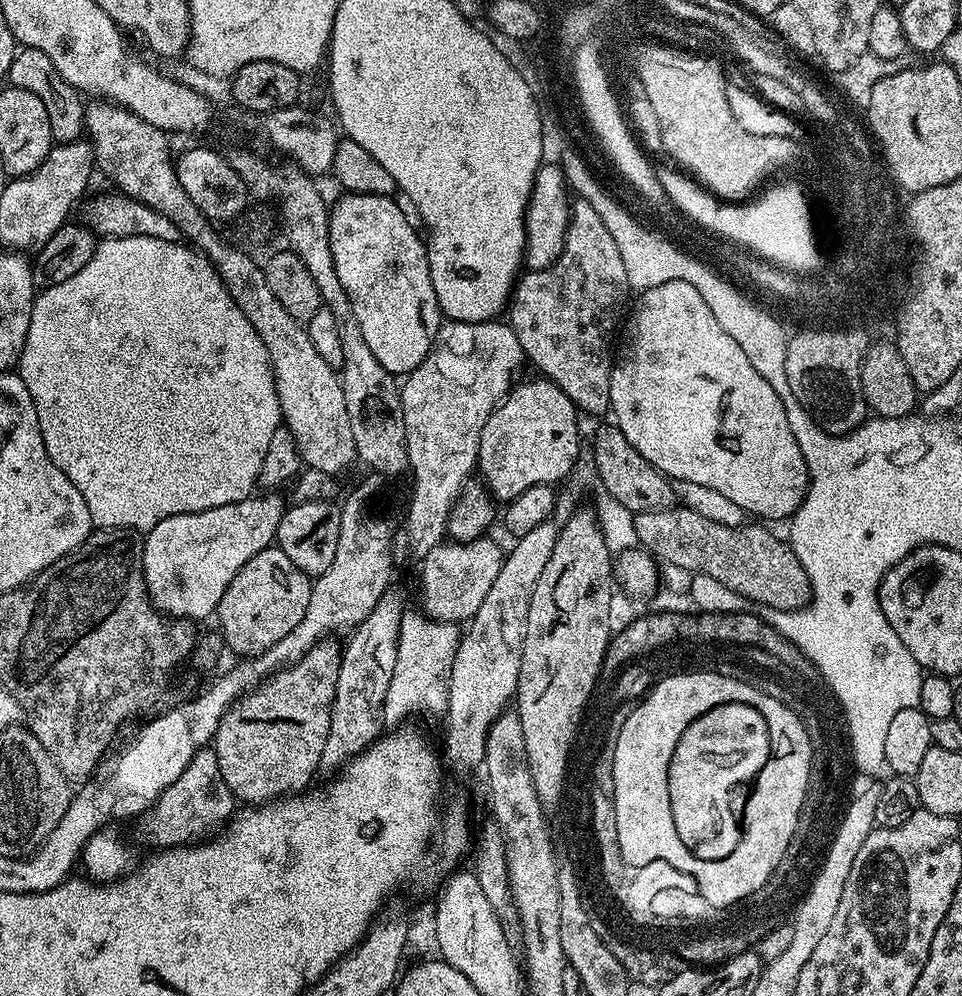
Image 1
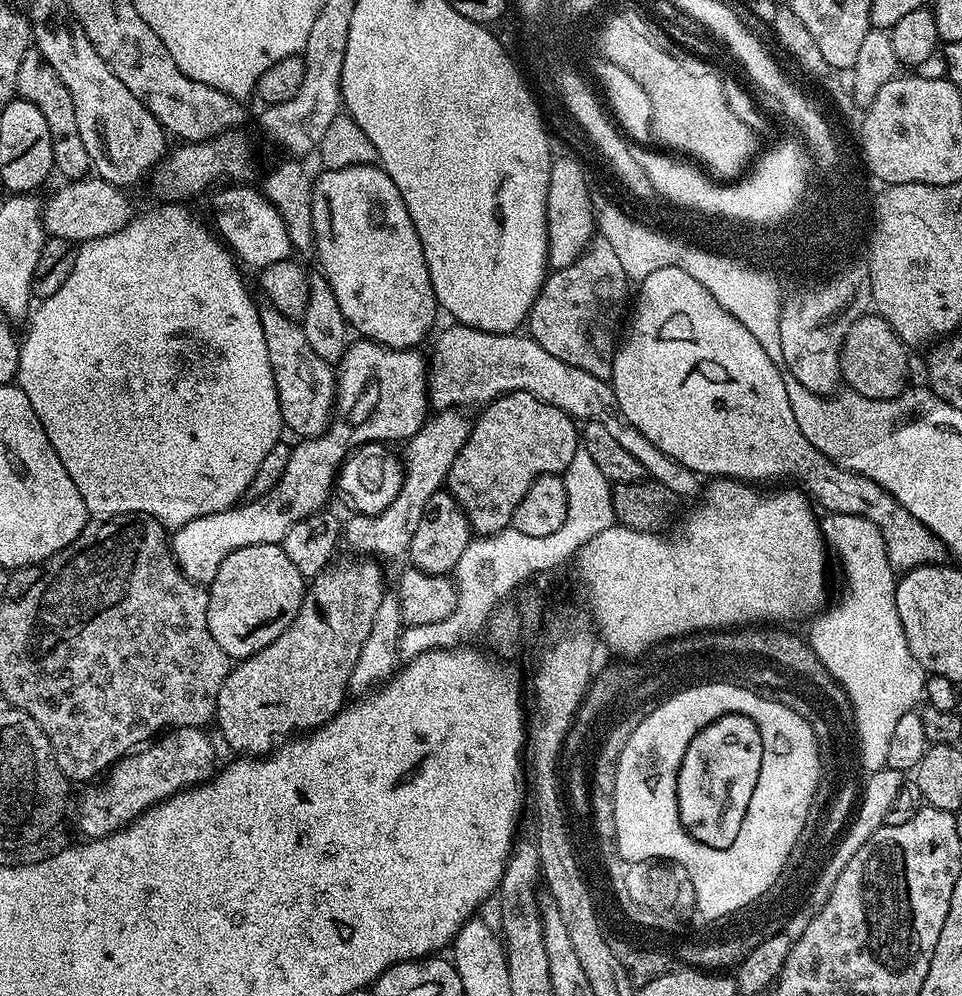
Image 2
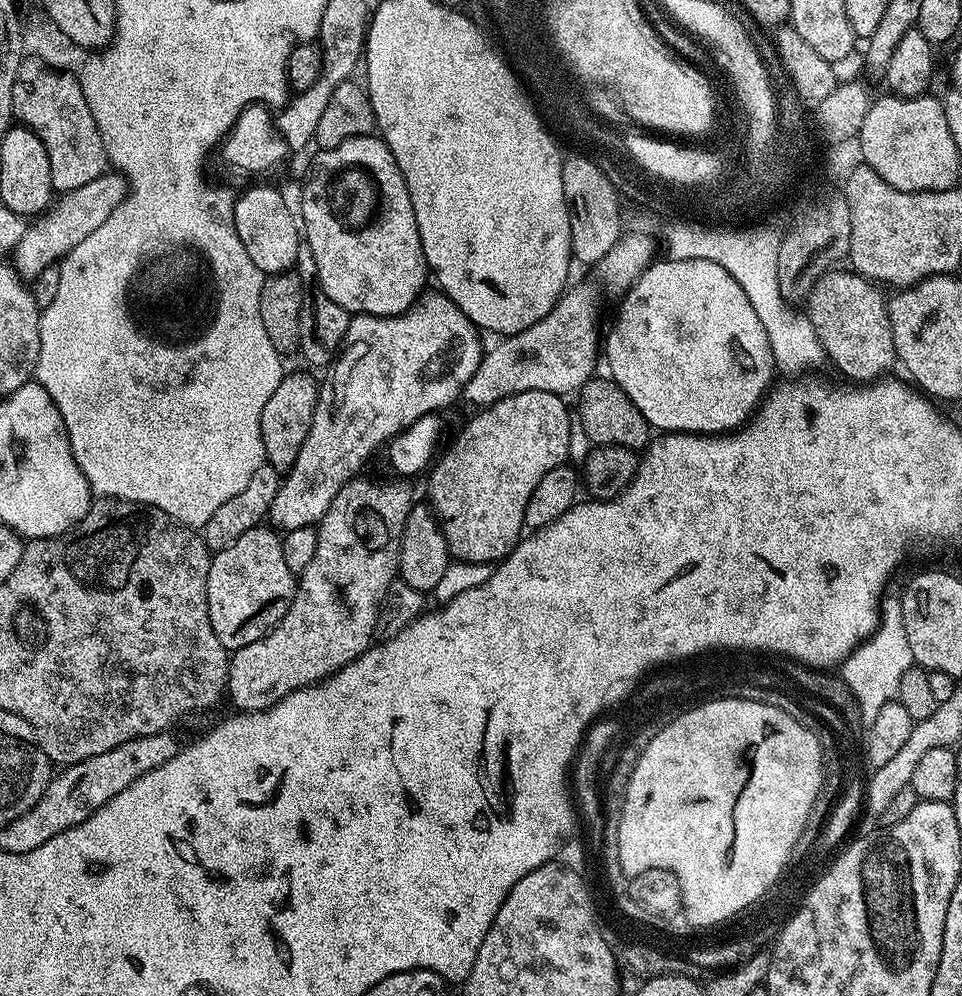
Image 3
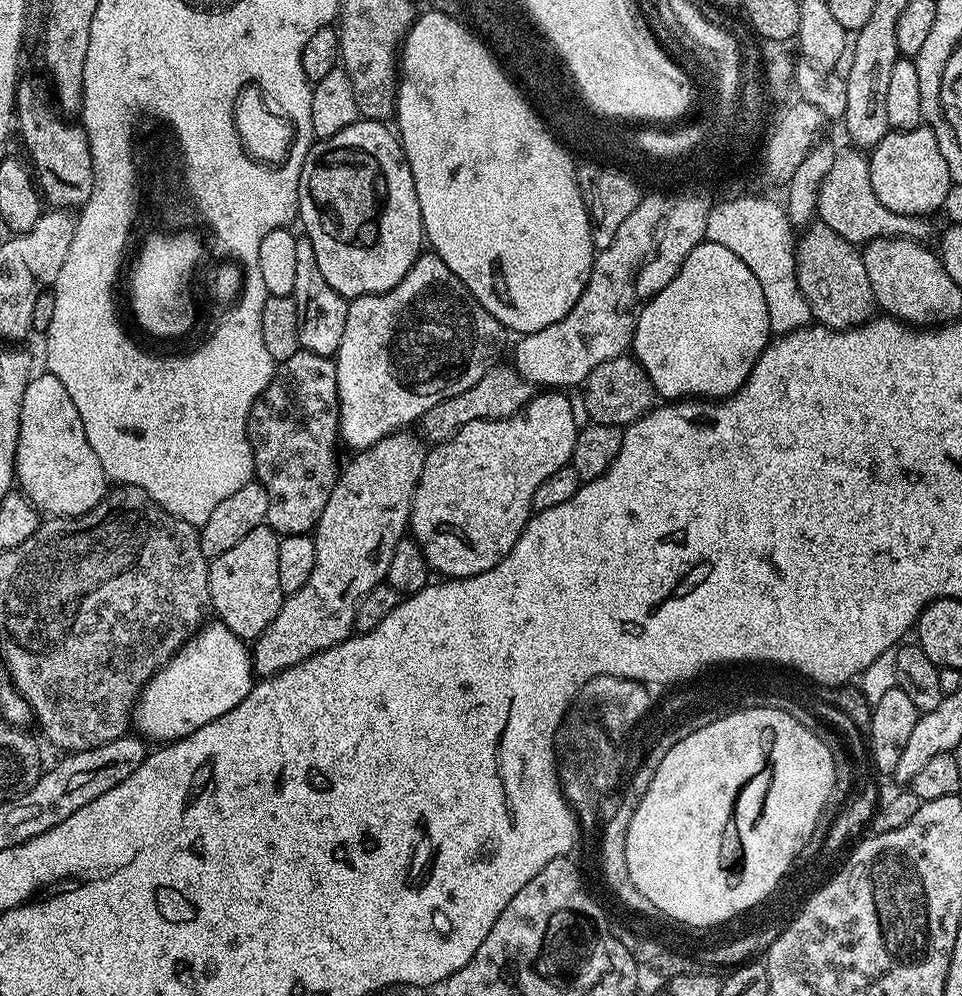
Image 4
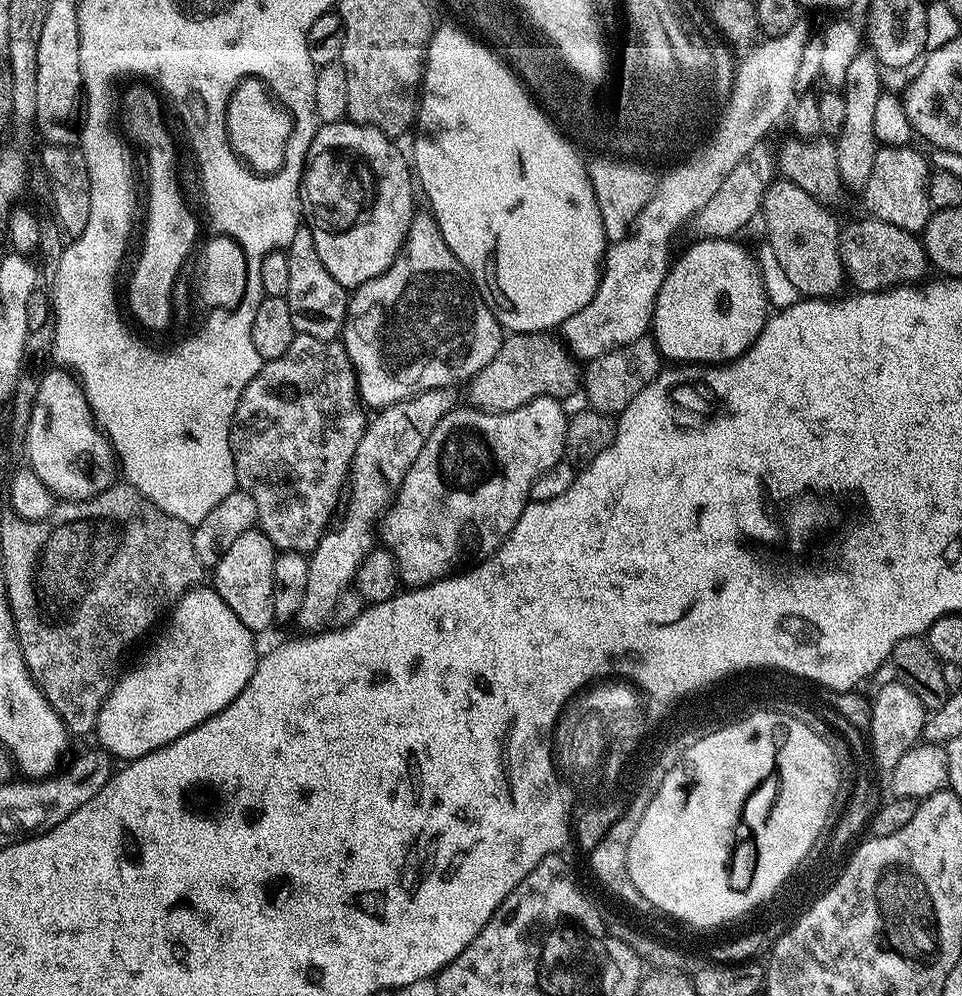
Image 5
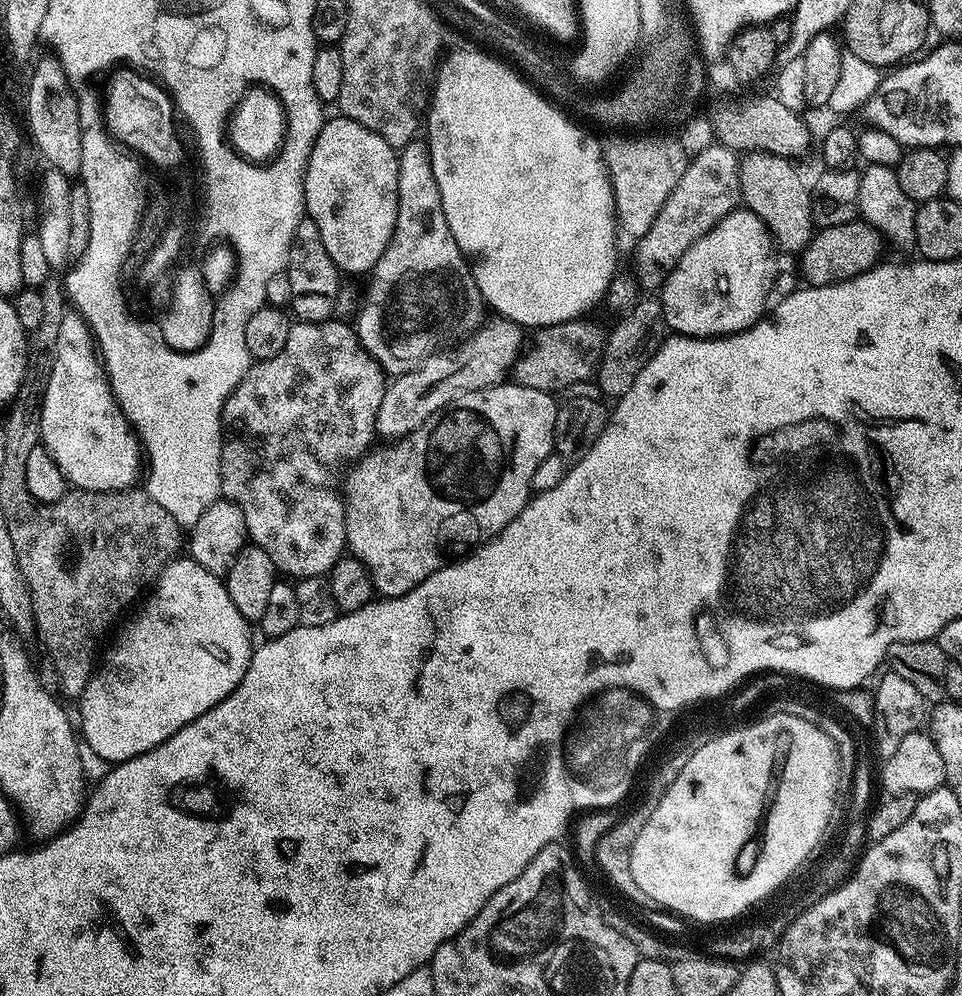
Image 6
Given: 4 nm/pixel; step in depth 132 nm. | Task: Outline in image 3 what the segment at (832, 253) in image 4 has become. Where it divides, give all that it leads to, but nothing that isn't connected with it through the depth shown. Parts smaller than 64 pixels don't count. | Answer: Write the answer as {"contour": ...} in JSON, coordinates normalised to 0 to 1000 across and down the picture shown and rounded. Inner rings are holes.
{"contour":[[[862,271],[851,278],[844,286],[838,298],[838,316],[840,322],[846,327],[857,356],[877,378],[883,378],[886,384],[905,384],[914,382],[928,368],[932,368],[931,352],[929,351],[929,335],[925,331],[923,318],[923,301],[918,297],[916,290],[907,282],[894,277],[889,271],[871,273]]]}

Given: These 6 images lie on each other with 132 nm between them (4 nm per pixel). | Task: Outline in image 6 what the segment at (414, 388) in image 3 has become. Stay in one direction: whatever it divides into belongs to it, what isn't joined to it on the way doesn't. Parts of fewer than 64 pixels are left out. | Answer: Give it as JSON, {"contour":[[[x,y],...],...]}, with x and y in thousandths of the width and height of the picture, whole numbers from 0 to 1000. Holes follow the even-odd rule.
{"contour":[[[437,139],[427,141],[415,150],[414,156],[414,219],[410,235],[397,259],[393,259],[391,268],[385,274],[387,282],[383,285],[378,306],[368,320],[368,328],[376,347],[403,376],[425,373],[454,352],[465,337],[478,339],[497,329],[505,315],[499,292],[491,278],[491,270],[480,251],[476,251],[476,243],[472,243],[468,227],[464,227],[459,195],[455,195],[455,183],[451,179],[451,167],[447,163],[444,144]]]}

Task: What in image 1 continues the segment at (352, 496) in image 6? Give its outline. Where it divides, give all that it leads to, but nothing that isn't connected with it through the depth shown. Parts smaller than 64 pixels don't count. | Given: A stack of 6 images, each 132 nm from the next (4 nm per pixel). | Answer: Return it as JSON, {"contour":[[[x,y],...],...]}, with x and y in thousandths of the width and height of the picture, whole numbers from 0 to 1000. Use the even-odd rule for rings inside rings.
{"contour":[[[556,381],[549,382],[546,386],[537,385],[509,416],[505,428],[501,428],[495,470],[498,481],[511,495],[512,503],[516,504],[527,504],[538,500],[543,492],[551,492],[551,488],[556,486],[578,488],[582,486],[581,482],[589,483],[596,477],[596,471],[602,460],[605,441],[603,441],[603,426],[599,423],[599,418],[601,419],[599,407],[593,404],[593,400],[588,400],[588,396],[575,382]]]}

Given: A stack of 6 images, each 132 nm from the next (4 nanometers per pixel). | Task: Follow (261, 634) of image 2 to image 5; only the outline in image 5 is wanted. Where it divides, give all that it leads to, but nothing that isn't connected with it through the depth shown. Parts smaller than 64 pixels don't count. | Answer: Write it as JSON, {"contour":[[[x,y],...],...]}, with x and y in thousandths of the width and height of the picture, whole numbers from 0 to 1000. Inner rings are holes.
{"contour":[[[269,529],[256,532],[239,544],[239,548],[222,567],[225,583],[222,589],[226,596],[247,616],[247,624],[256,629],[262,636],[270,637],[285,627],[285,568],[289,552],[281,540],[270,533]]]}

